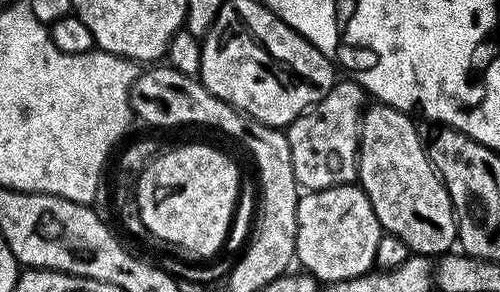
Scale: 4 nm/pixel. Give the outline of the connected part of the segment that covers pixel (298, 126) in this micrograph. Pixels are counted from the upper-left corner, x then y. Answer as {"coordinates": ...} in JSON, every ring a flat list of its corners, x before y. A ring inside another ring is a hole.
{"coordinates":[[344,79,333,84,326,98,319,100,286,129,294,178,301,189,309,192,351,184,358,176,360,129,366,111,366,93,355,79]]}

